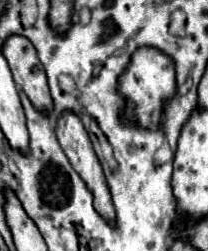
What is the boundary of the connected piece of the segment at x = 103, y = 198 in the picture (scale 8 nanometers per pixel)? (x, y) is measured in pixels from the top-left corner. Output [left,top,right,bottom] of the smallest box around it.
[55,113,115,221]

